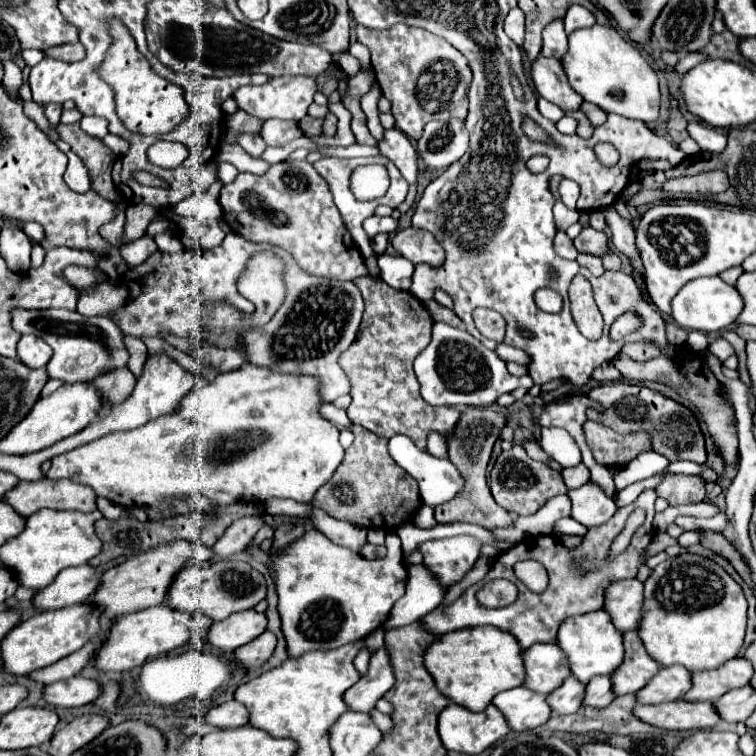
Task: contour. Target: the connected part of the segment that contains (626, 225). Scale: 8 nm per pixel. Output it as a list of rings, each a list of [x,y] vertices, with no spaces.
[[[615,206],[605,208],[603,214],[605,214],[607,226],[609,226],[611,232],[613,232],[613,238],[611,238],[613,246],[615,246],[619,252],[623,252],[625,256],[629,256],[629,258],[633,260],[633,266],[641,272],[639,254],[637,254],[637,248],[635,248],[635,230],[633,230],[631,222],[629,222],[627,218],[623,218],[623,216],[615,210]]]

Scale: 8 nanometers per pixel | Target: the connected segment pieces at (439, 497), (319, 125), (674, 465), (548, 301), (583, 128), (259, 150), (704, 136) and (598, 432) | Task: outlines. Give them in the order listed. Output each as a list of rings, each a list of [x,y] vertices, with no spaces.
[[[397,434],[397,436],[389,438],[389,454],[405,472],[409,472],[417,480],[421,498],[427,506],[437,506],[441,502],[449,502],[451,498],[455,498],[455,494],[459,494],[465,488],[465,478],[461,478],[461,472],[457,470],[457,466],[453,466],[451,460],[439,460],[427,452],[421,452],[409,436]]]
[[[309,115],[300,121],[300,127],[305,136],[320,136],[323,132],[323,118],[313,118]]]
[[[671,462],[665,472],[681,472],[681,474],[701,474],[705,466],[693,464],[693,462]]]
[[[537,290],[535,300],[537,300],[539,308],[545,310],[545,312],[557,312],[563,306],[561,296],[557,292],[553,292],[553,290]]]
[[[581,110],[566,112],[565,114],[577,120],[577,134],[579,134],[581,138],[589,138],[589,136],[593,134],[593,126],[591,126],[589,118],[587,118]]]
[[[243,134],[239,140],[239,146],[245,150],[245,152],[249,152],[253,158],[261,158],[261,154],[265,152],[265,142],[259,138],[259,134],[253,134],[253,136],[249,136],[249,134]]]
[[[693,122],[693,140],[705,152],[723,152],[727,146],[727,136],[721,130],[715,130],[701,122]]]
[[[587,420],[583,424],[583,430],[585,430],[587,444],[589,444],[595,460],[603,466],[621,468],[621,466],[629,464],[641,452],[653,450],[651,434],[645,430],[617,434],[609,426],[603,426],[593,420]]]

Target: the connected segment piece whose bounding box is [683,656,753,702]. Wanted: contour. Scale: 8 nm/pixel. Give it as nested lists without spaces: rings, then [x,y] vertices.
[[[733,658],[715,670],[691,674],[691,688],[685,692],[687,702],[715,702],[719,696],[733,688],[749,684],[753,668],[745,658]]]

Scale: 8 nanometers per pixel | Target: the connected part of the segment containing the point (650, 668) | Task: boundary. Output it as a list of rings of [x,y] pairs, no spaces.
[[[629,632],[623,636],[625,656],[621,666],[611,674],[611,684],[615,694],[635,694],[657,674],[661,666],[645,654],[645,648],[641,646],[641,640],[635,632]]]

